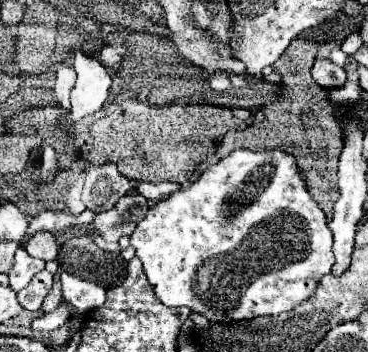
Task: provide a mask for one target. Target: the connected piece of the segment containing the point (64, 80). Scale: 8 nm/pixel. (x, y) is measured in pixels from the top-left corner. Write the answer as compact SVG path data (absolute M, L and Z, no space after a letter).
M63 68L57 72L57 78L55 78L55 98L59 102L59 106L67 112L69 110L69 92L75 84L75 70L73 68Z

